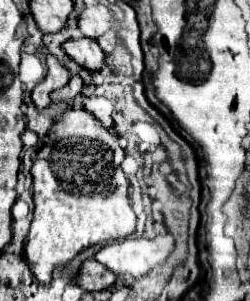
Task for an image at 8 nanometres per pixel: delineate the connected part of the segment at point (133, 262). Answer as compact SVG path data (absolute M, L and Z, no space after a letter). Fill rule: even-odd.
M169 233L151 239L137 237L101 247L93 259L105 265L115 275L133 275L135 279L147 275L155 265L163 263L173 251L173 237Z

